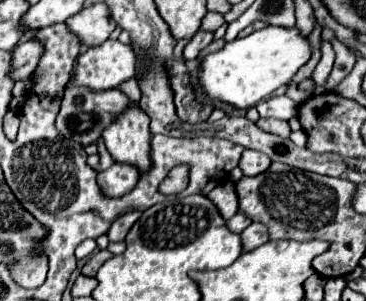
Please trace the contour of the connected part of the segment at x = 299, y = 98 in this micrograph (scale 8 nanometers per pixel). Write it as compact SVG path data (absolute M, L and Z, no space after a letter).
M291 81L288 85L288 89L286 91L286 96L288 96L290 99L292 99L293 101L295 101L295 103L297 103L297 105L300 105L301 103L305 102L309 96L309 94L307 92L298 90L298 85Z

